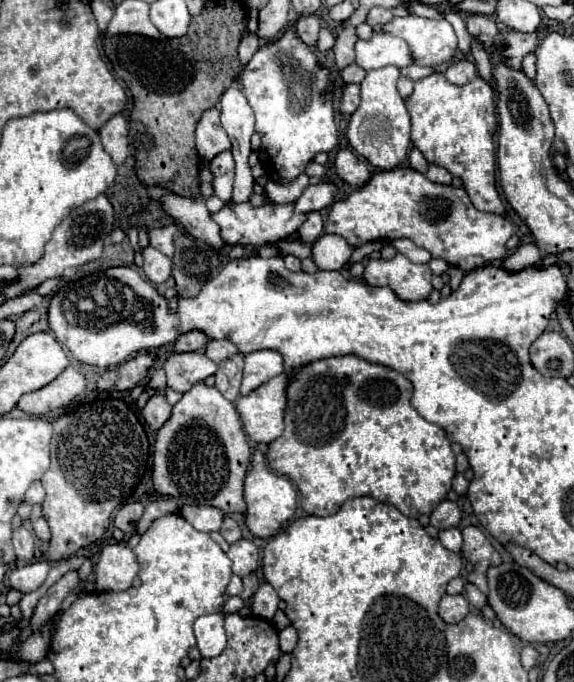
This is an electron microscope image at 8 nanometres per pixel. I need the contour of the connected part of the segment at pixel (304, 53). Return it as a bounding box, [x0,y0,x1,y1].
[241,28,337,184]

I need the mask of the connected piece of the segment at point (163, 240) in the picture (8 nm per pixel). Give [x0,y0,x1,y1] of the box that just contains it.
[147,226,175,258]

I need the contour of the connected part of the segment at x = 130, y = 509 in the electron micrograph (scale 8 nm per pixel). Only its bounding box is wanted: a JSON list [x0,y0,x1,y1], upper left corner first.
[115,502,143,534]

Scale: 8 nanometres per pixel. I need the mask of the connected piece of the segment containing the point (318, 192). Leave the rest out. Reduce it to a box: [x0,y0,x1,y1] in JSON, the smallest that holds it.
[295,182,337,212]

